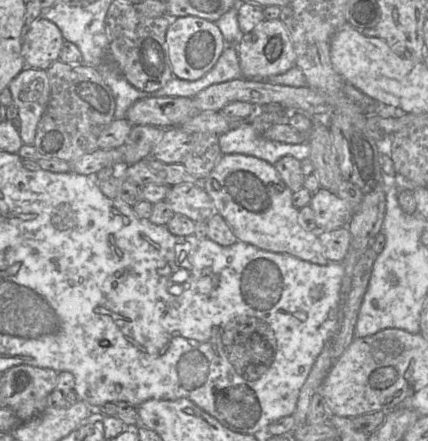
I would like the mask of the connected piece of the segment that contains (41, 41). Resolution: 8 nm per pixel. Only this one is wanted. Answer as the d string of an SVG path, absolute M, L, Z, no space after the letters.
M43 18L36 19L23 35L25 67L47 70L59 60L63 42L64 38L56 24Z

